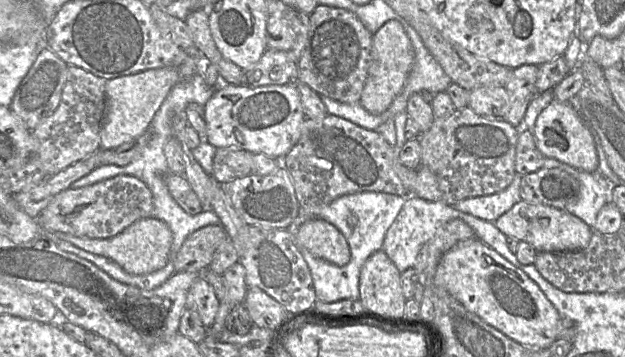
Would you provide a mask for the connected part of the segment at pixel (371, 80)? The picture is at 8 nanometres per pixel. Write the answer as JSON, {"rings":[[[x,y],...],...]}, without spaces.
{"rings":[[[387,21],[372,38],[368,75],[360,97],[360,104],[372,114],[386,111],[402,91],[412,69],[415,51],[400,21]]]}

